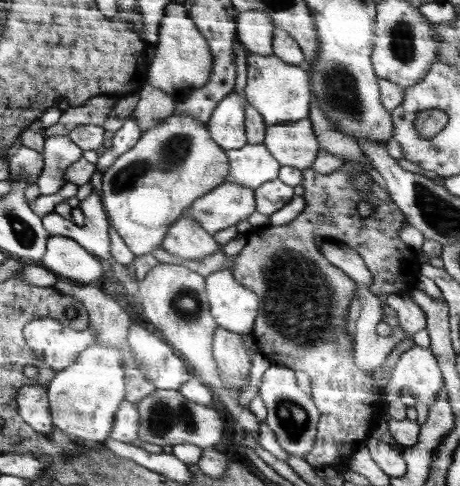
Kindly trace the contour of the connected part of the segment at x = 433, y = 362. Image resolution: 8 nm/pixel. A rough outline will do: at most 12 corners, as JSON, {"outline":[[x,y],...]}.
{"outline":[[415,345],[385,385],[389,403],[406,390],[428,406],[443,385],[438,358]]}

